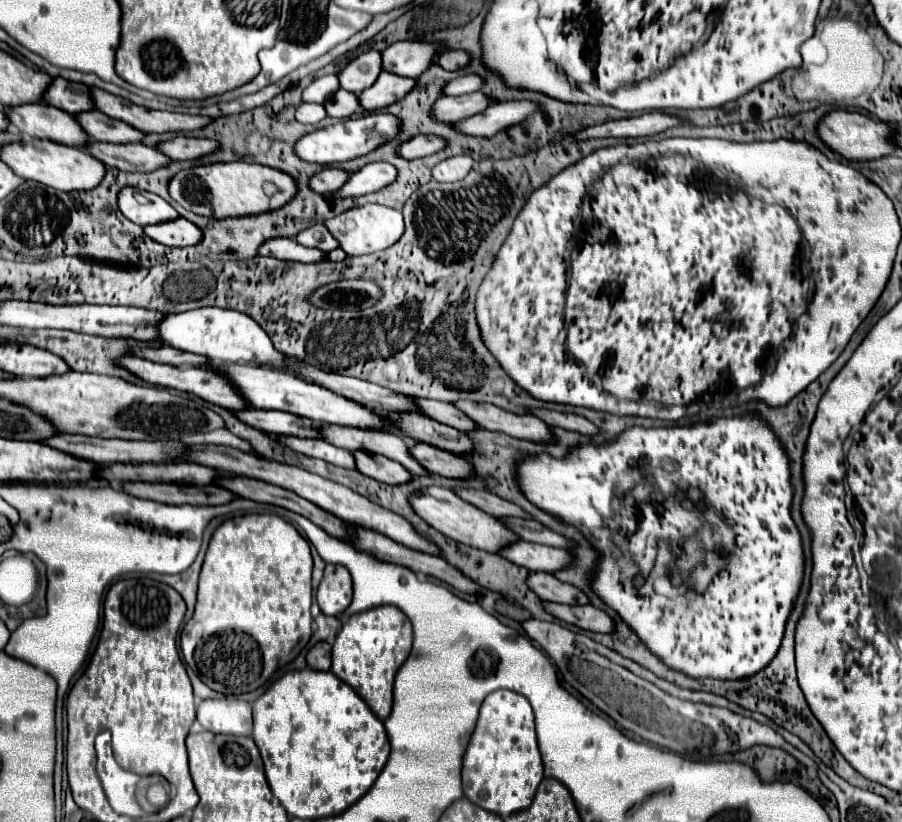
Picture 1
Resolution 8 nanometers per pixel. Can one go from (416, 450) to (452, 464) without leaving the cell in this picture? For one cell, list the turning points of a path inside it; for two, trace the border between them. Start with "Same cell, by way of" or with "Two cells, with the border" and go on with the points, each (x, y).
Same cell, by way of (434, 459)

